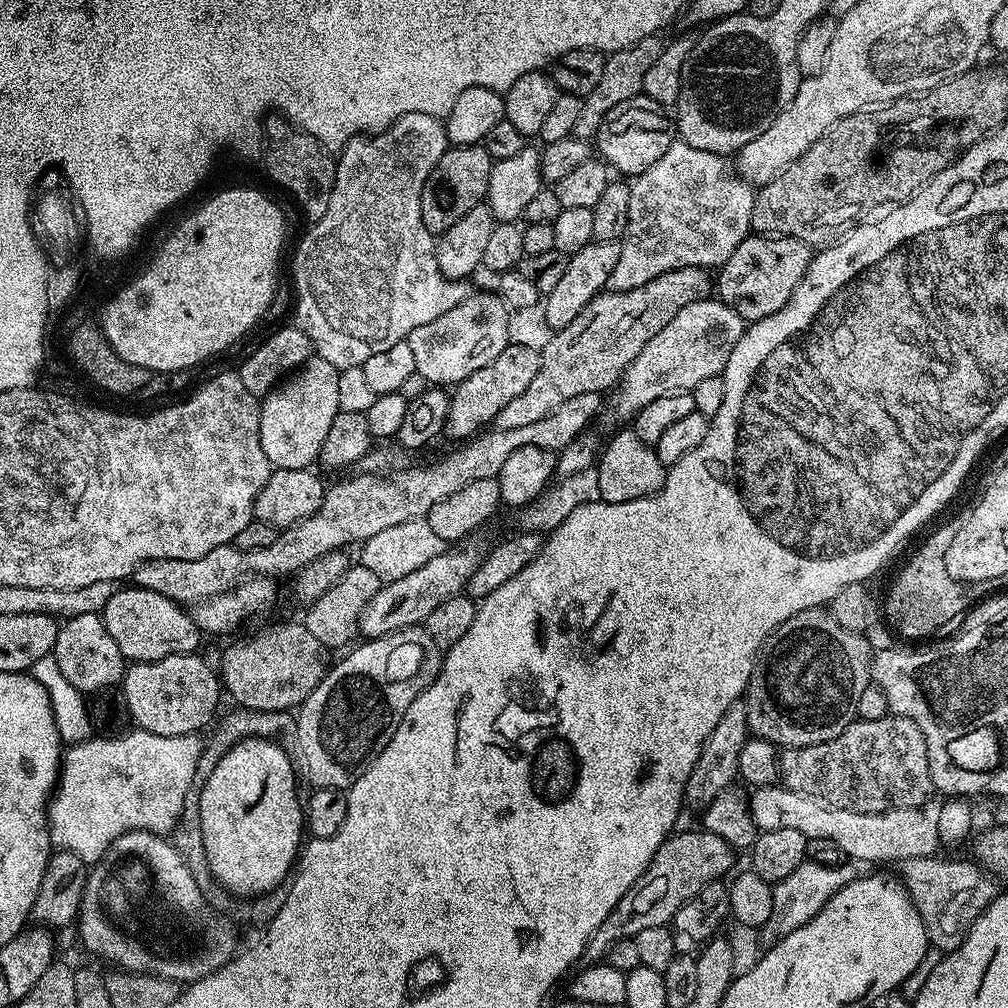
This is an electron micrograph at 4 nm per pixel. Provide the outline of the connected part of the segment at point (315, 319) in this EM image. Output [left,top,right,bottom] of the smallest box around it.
[292,114,470,369]

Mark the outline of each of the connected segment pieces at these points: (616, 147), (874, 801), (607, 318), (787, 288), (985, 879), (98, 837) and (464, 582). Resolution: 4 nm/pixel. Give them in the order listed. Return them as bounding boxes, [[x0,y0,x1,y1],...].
[[594,94,674,178],[782,714,934,812],[494,268,714,430],[718,234,814,322],[899,855,998,954],[48,730,202,862],[358,540,486,638]]

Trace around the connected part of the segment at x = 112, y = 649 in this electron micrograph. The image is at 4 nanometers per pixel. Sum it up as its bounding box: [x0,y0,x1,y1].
[54,614,126,694]

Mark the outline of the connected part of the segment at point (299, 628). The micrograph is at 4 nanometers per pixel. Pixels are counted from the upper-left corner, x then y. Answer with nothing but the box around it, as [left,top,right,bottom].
[218,622,326,711]

